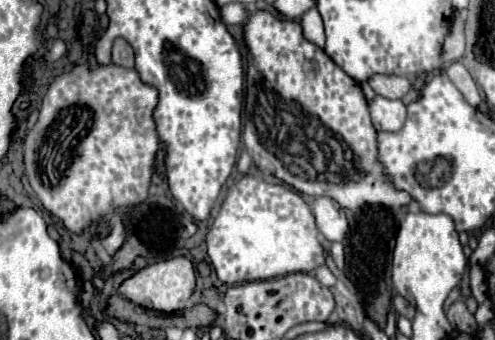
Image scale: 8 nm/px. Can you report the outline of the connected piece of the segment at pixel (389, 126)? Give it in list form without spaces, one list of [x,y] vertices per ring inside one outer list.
[[[376,97],[370,103],[370,115],[378,131],[398,131],[406,121],[406,105],[400,99]]]

